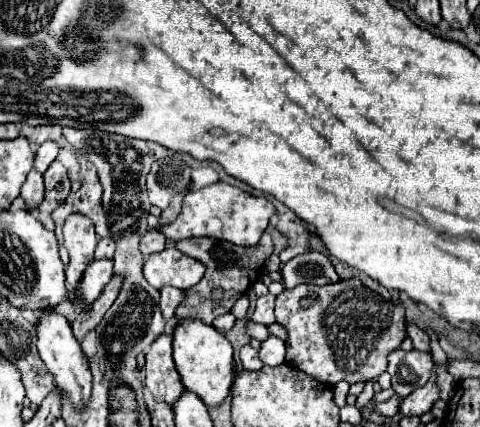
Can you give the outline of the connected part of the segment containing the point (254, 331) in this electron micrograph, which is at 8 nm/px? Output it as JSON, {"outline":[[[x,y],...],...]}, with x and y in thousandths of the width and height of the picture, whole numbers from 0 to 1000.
{"outline":[[[519,754],[515,759],[515,778],[519,778],[519,787],[523,792],[531,792],[531,796],[556,796],[556,787],[565,787],[565,778],[556,773],[556,763],[544,763],[544,759],[531,759],[531,754]]]}

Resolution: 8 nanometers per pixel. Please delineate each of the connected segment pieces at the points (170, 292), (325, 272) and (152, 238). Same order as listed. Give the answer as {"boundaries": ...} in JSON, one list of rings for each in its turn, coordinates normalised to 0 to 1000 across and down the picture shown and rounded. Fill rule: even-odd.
{"boundaries":[[[[344,670],[335,679],[335,703],[331,703],[331,726],[344,749],[356,749],[365,740],[369,717],[385,703],[385,679],[365,679],[356,670]]],[[[644,585],[635,595],[606,604],[602,614],[585,618],[581,637],[590,646],[590,665],[598,679],[606,679],[623,665],[677,670],[677,665],[706,660],[706,646],[702,646],[694,618],[685,614],[685,604],[660,585]]],[[[310,539],[290,567],[290,585],[298,590],[298,600],[335,590],[335,585],[344,585],[344,576],[348,576],[348,562],[331,539]]]]}

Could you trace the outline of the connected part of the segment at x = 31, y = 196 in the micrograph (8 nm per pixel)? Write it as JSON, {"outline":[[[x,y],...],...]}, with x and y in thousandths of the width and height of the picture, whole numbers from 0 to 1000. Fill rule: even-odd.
{"outline":[[[65,398],[60,412],[56,412],[56,422],[52,422],[52,431],[44,436],[44,464],[52,468],[56,482],[69,487],[65,496],[69,496],[73,506],[81,501],[77,482],[81,482],[85,468],[90,468],[90,450],[94,450],[94,440],[90,440],[90,407],[81,407],[77,398]]]}

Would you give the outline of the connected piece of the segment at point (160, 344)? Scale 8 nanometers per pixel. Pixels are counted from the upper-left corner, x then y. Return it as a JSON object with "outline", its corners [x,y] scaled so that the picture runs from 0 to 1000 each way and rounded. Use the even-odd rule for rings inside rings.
{"outline":[[[335,782],[327,801],[315,806],[315,820],[302,838],[302,904],[327,941],[360,951],[381,918],[381,899],[373,895],[373,876],[360,852],[356,792]]]}

